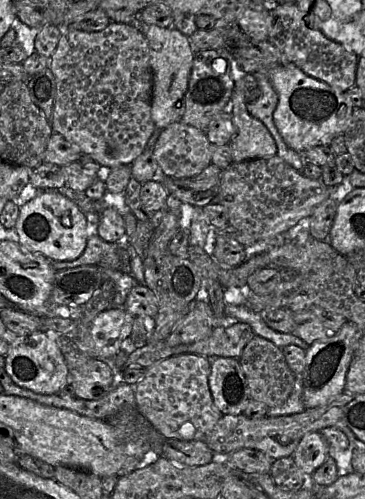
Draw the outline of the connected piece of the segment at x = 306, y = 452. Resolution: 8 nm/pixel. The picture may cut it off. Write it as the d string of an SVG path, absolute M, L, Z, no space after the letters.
M320 432L306 434L292 454L298 467L307 475L312 475L329 456L329 446Z

